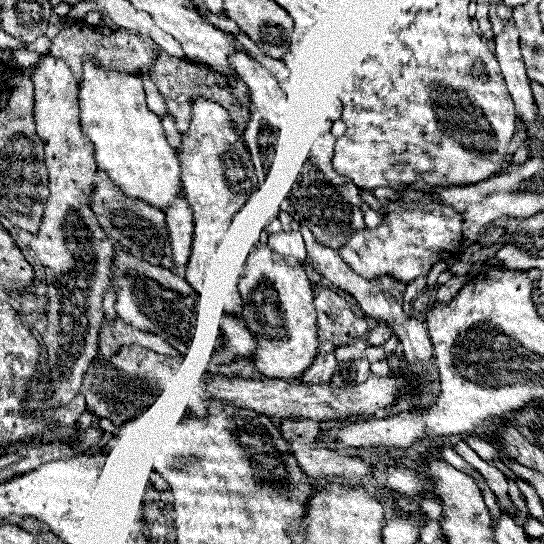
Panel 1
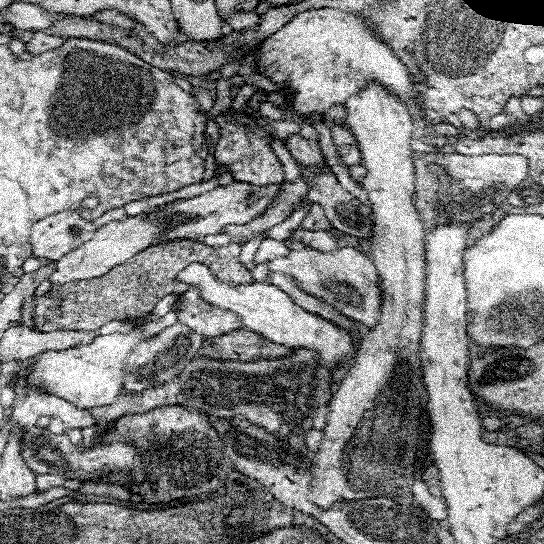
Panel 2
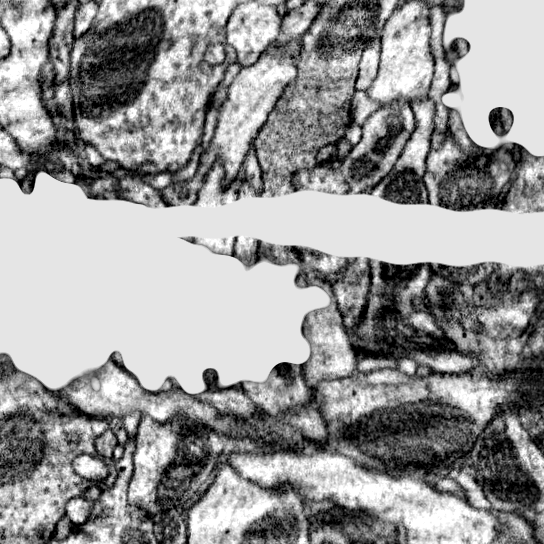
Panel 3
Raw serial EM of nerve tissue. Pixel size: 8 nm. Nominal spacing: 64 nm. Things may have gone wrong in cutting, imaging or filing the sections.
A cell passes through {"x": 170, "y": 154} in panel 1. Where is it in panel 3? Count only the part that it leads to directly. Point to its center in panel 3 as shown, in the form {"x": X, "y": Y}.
{"x": 405, "y": 70}

